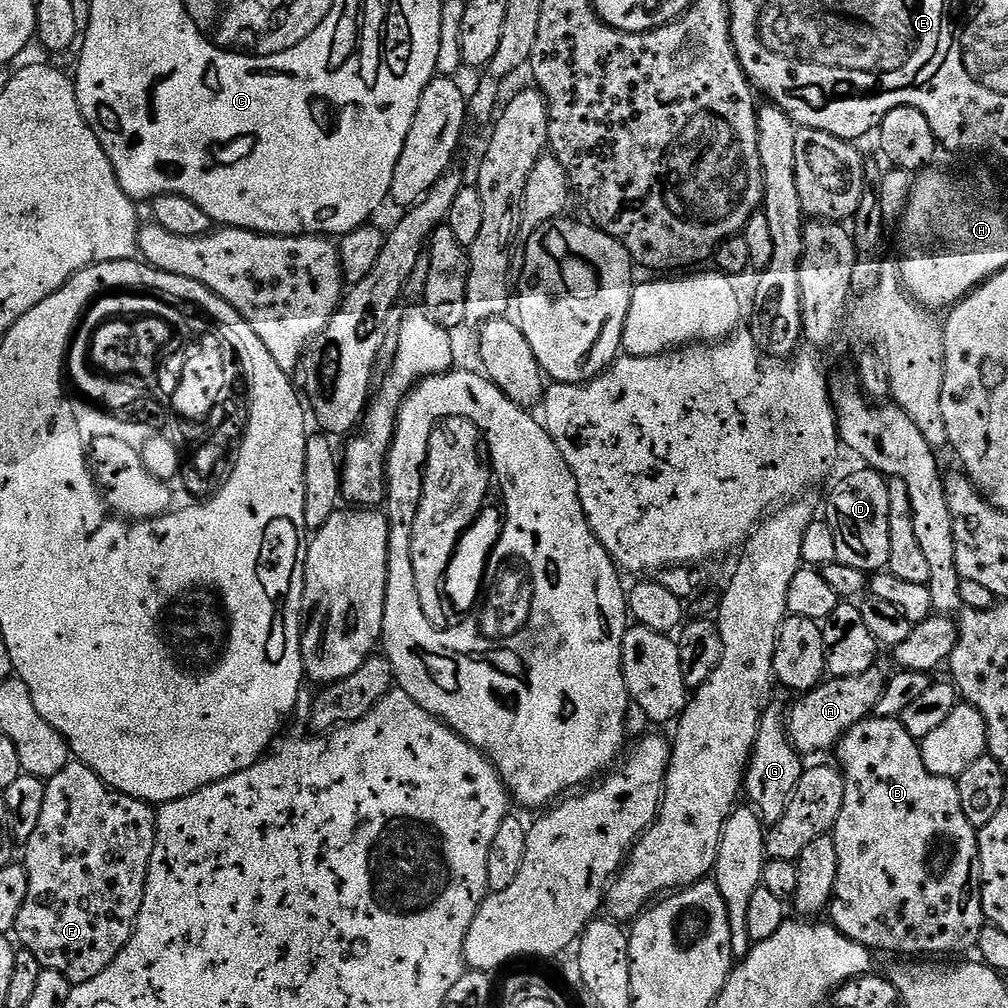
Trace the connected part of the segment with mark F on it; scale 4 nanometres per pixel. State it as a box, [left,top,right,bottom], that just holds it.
[14,762,157,982]

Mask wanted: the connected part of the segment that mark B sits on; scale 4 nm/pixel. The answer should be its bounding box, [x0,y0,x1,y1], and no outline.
[830,716,986,958]

